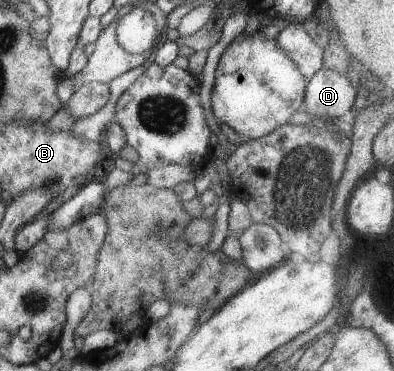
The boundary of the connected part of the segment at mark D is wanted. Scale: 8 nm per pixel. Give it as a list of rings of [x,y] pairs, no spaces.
[[[323,68],[306,84],[306,112],[328,122],[341,118],[351,112],[357,93],[348,76]]]

